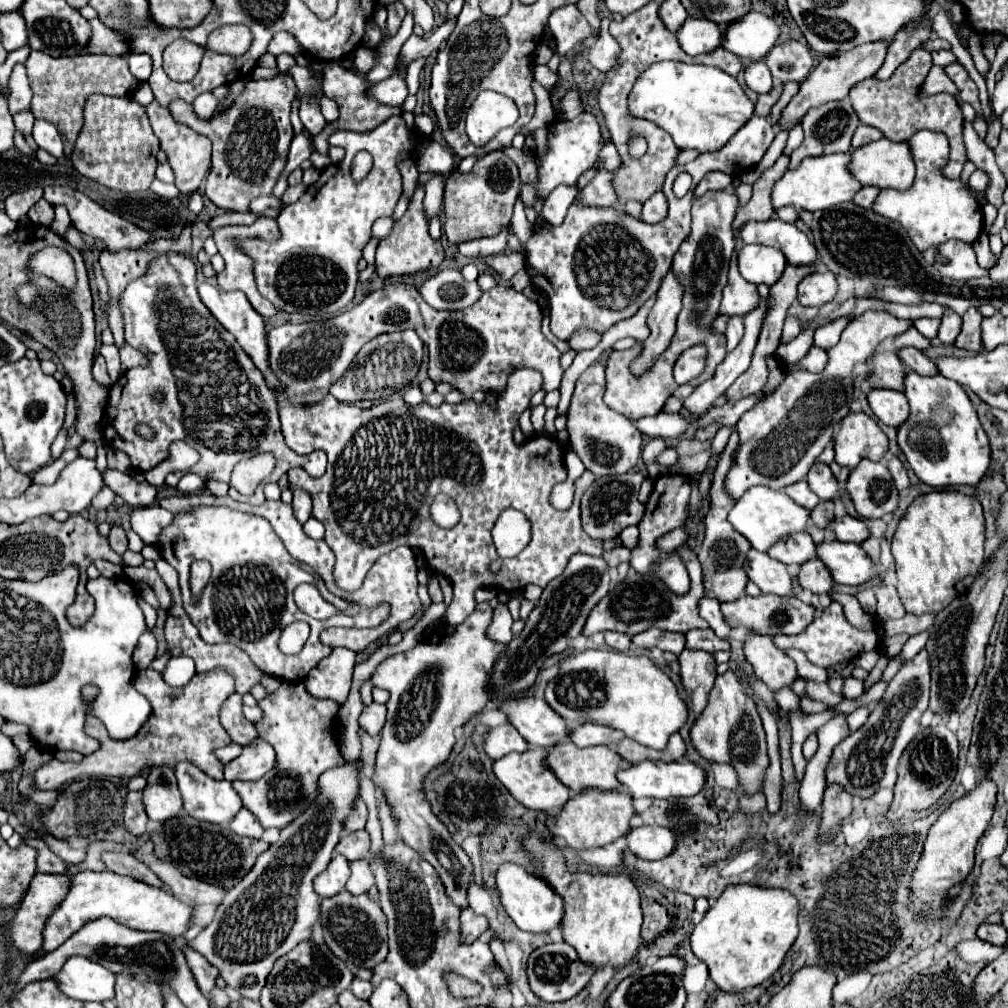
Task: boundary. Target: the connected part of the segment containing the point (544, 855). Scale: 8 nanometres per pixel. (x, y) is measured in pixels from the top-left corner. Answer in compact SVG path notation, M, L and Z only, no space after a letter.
M532 832L526 836L526 852L534 856L534 866L538 876L546 880L564 900L564 918L560 924L562 938L570 944L586 966L592 968L614 968L620 970L634 960L642 946L640 926L642 926L642 910L638 888L628 876L614 874L579 874L568 872L566 858L556 846L556 842L548 836L538 836Z

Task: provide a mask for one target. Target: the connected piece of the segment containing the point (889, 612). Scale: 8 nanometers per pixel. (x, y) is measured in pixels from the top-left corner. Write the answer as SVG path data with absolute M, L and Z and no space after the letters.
M878 586L876 598L878 598L878 610L876 610L878 618L902 618L906 614L894 586Z

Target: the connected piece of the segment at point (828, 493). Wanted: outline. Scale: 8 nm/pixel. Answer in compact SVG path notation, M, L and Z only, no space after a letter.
M814 464L806 476L806 482L810 484L810 490L820 498L820 500L838 500L838 482L834 480L830 468L826 464Z

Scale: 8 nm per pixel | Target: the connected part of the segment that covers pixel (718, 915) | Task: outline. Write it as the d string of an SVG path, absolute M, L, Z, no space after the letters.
M736 884L728 886L722 896L714 902L714 906L706 912L704 920L694 926L690 934L690 946L696 958L700 958L708 970L710 978L716 982L716 986L728 994L738 994L744 990L750 990L764 980L768 980L784 962L786 952L790 950L792 942L798 936L798 902L788 890L762 890L750 884Z

